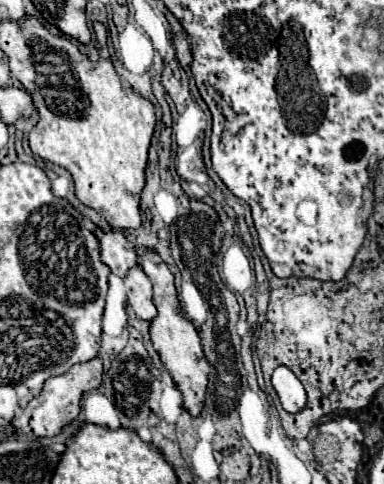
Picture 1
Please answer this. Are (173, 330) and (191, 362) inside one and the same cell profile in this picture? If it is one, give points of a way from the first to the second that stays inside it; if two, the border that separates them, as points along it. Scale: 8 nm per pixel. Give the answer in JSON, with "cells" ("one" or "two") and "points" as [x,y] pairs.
{"cells":"one","points":[[178,347]]}

